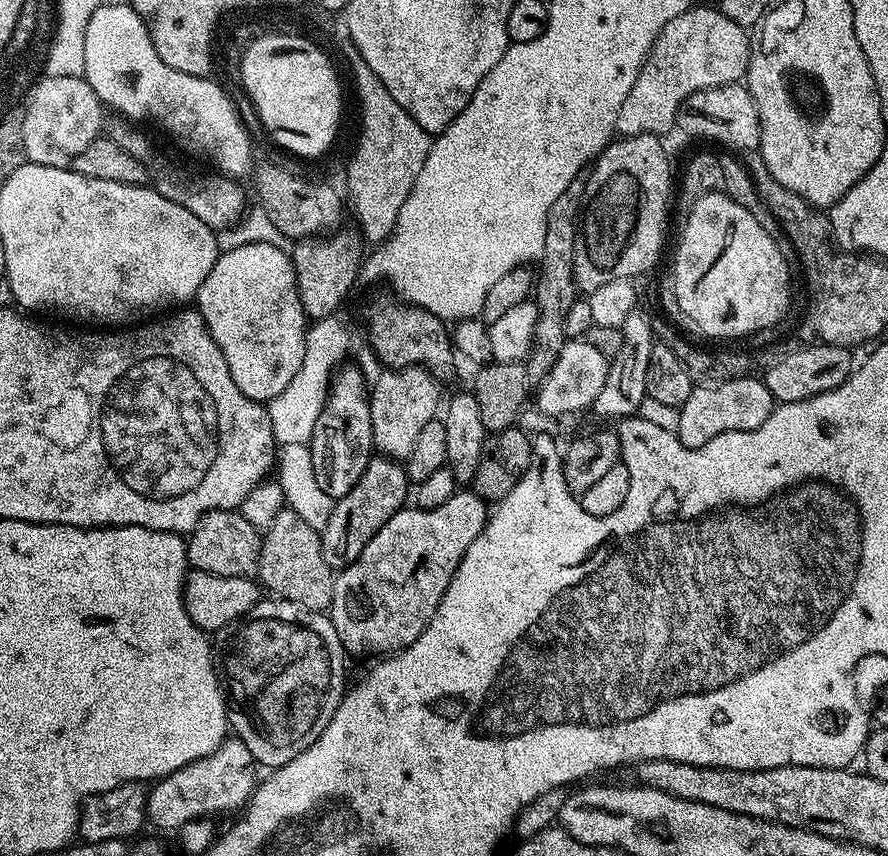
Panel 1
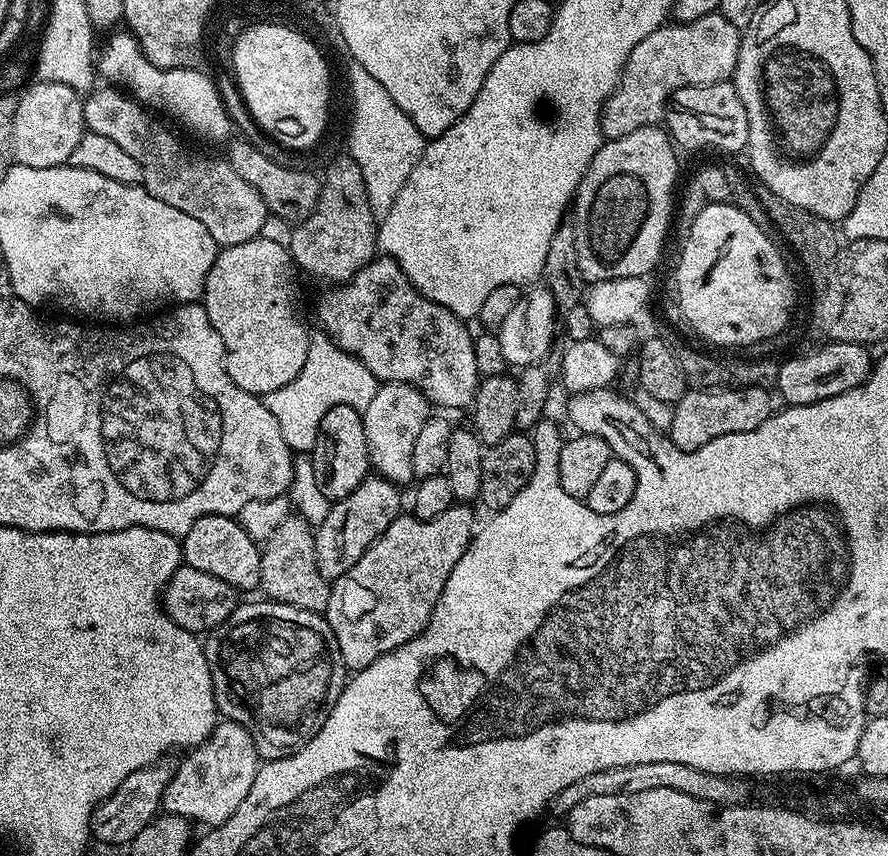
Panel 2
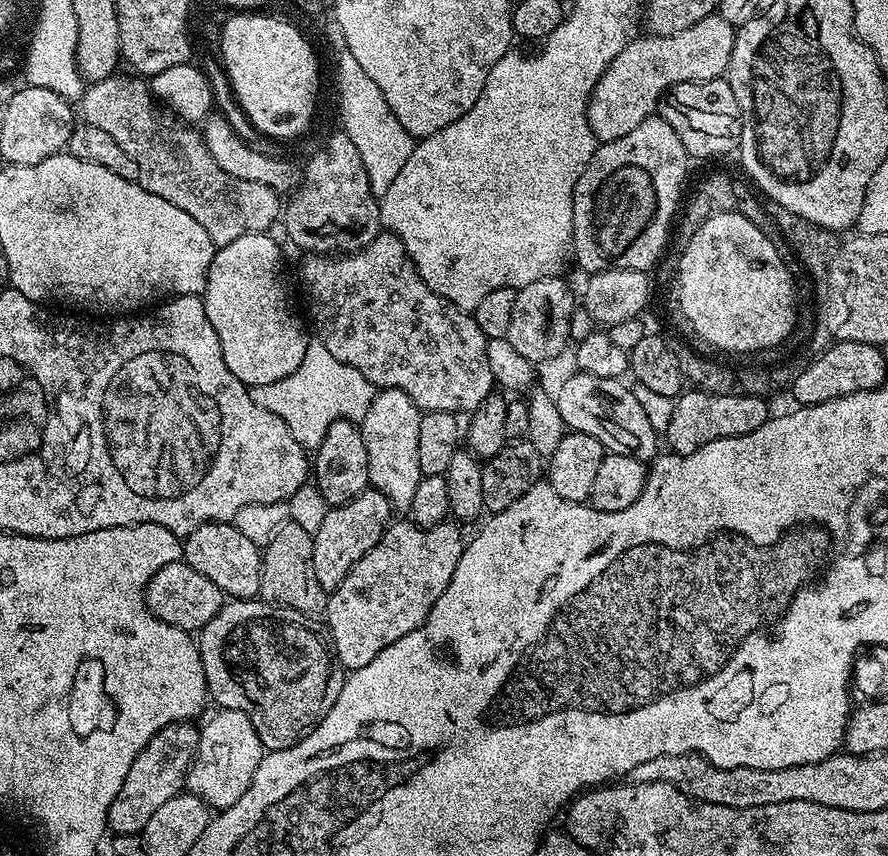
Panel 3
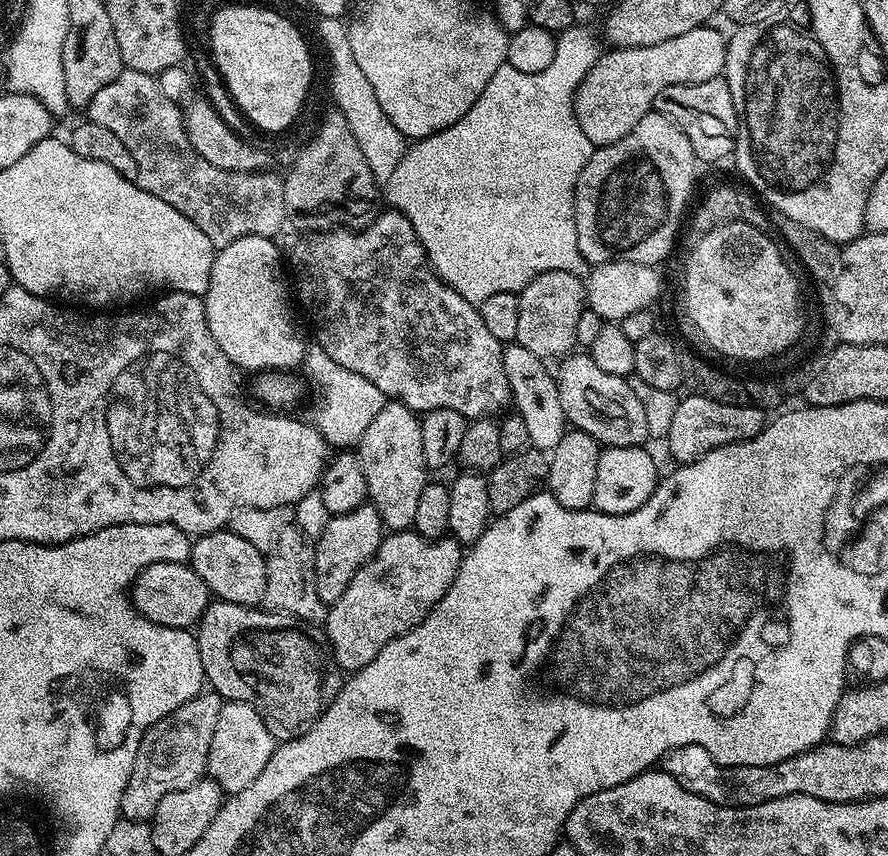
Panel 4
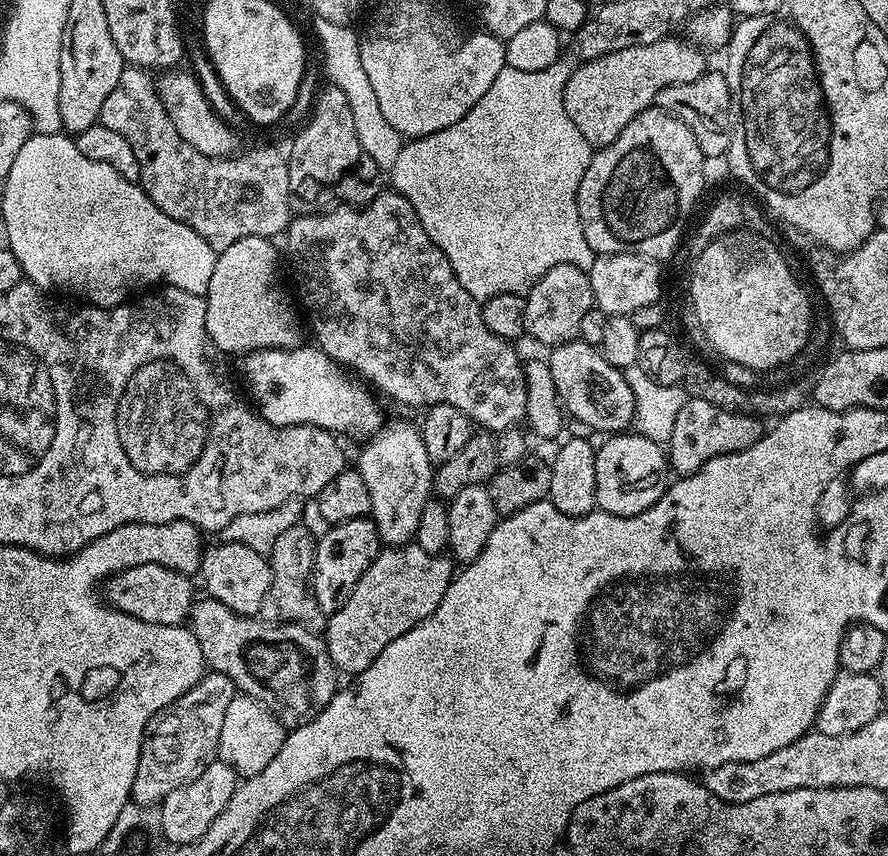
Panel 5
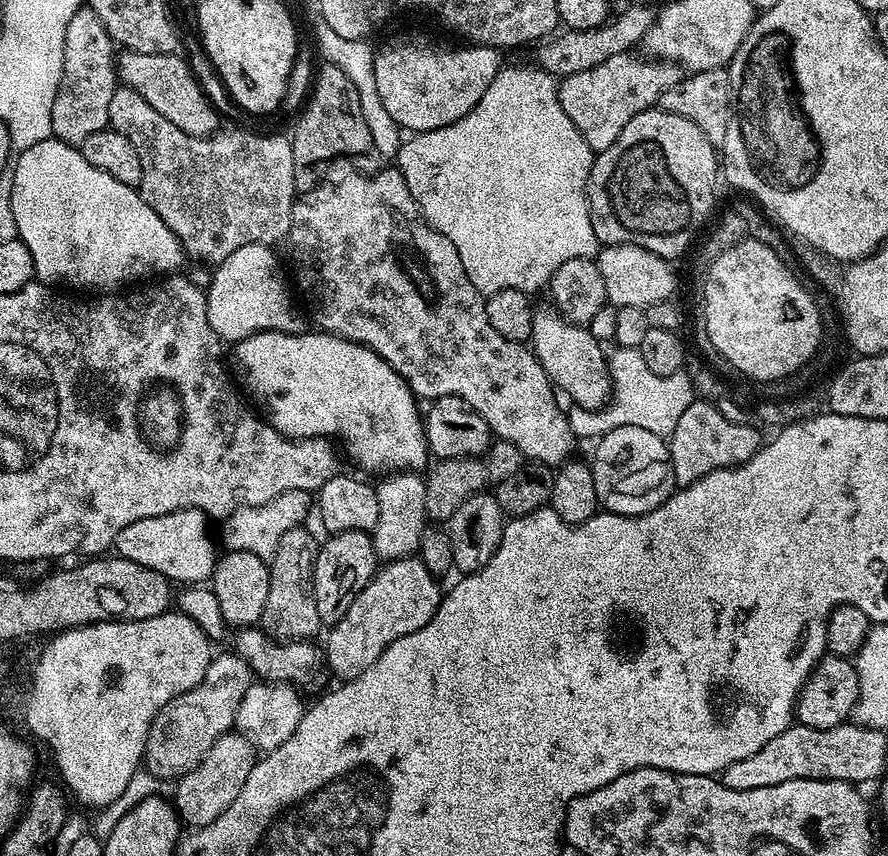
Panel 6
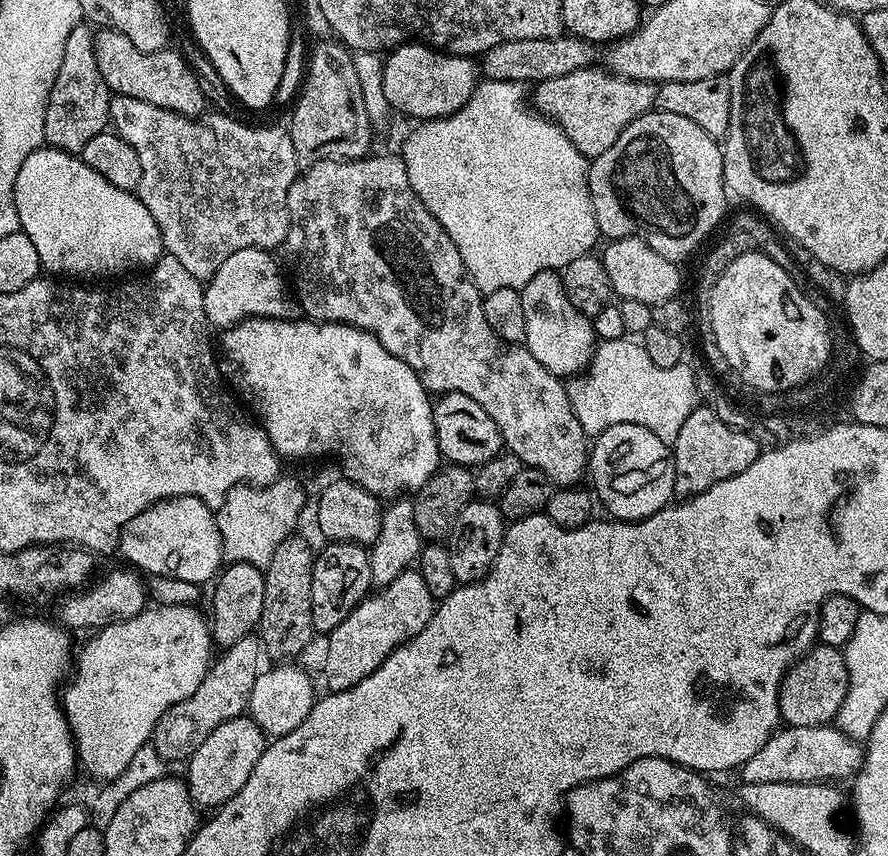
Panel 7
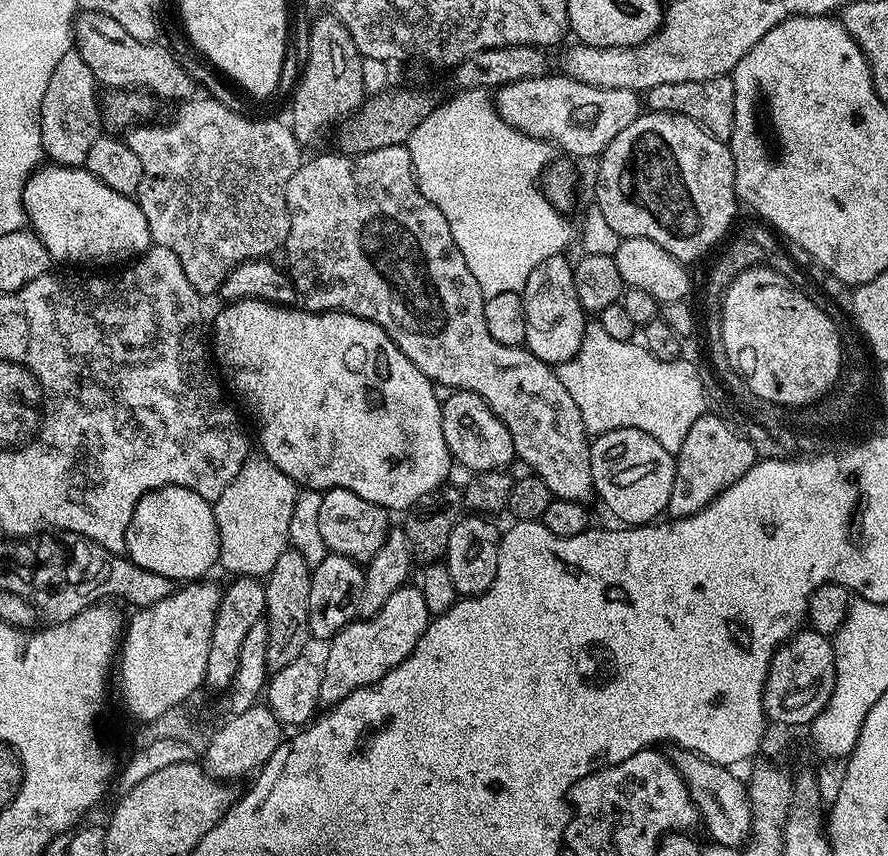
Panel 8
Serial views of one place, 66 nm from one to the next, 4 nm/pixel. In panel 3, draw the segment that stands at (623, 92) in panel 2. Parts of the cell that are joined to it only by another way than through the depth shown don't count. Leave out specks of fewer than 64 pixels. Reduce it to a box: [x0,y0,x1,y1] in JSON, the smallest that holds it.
[588,14,736,144]

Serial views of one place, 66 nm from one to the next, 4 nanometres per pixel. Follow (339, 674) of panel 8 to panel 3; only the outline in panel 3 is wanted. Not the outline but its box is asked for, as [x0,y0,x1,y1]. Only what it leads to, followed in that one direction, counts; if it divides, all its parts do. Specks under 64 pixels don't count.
[326,522,466,670]

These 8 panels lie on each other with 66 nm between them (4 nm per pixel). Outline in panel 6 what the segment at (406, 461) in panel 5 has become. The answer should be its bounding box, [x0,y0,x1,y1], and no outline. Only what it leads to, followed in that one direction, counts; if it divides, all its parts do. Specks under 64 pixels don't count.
[370,470,426,562]

